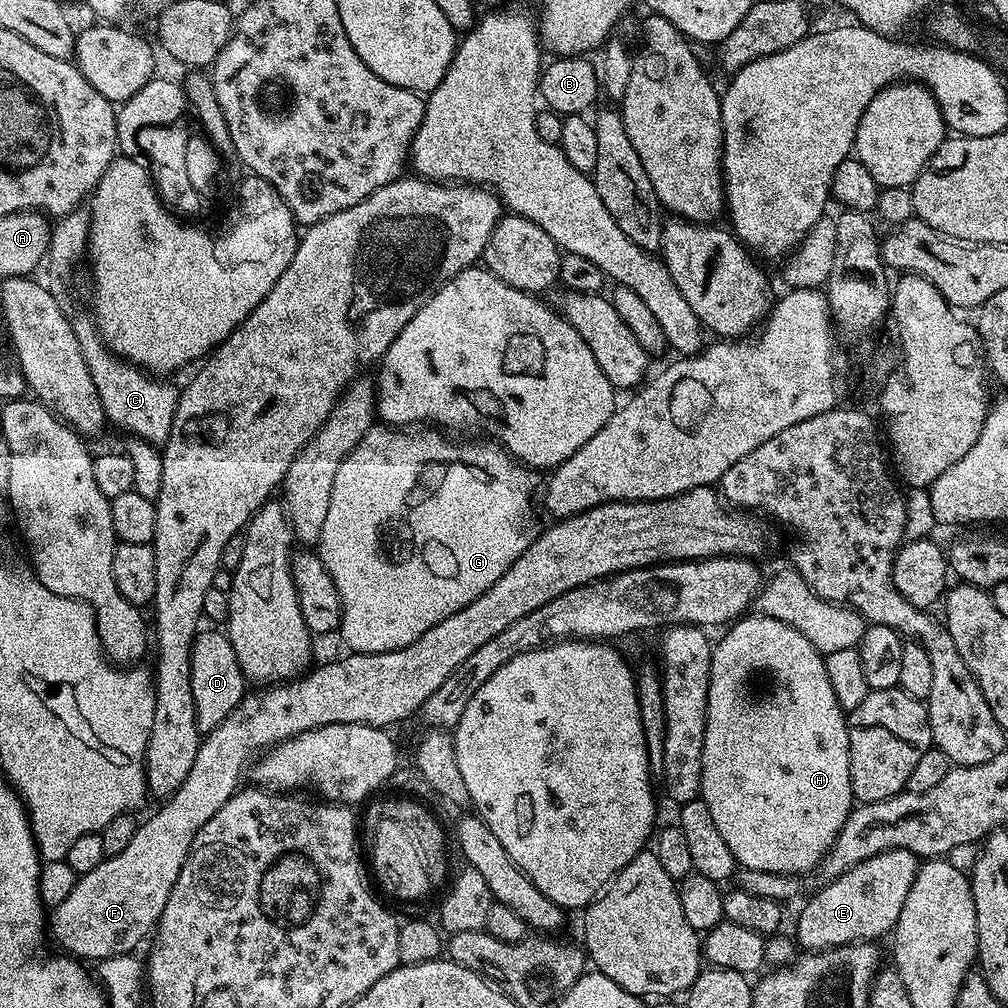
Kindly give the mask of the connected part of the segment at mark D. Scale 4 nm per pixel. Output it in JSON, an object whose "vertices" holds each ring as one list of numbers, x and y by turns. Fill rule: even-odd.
{"vertices":[[220,630,201,631,192,642,192,694,196,707,196,721,201,733,213,732,236,709,246,695,246,677,238,666,234,646]]}

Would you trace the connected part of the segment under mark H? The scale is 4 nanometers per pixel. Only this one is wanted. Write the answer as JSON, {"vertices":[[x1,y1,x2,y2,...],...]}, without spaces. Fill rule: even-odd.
{"vertices":[[752,614,737,619,727,629,729,632,720,641,718,639,715,641,712,650,708,705,706,706,706,734,702,746,700,794,706,806,710,806,710,815,713,816,722,838,726,841,726,846,730,846,730,854,734,854,737,865,741,869,789,874,811,873,822,857,832,849,832,843,838,838,848,813,854,807,854,797,850,786,850,762,848,761,848,721,844,709,838,706,838,698,834,698,830,678,826,678,826,666,821,652,801,632,794,630,786,622,763,614,750,615]]}

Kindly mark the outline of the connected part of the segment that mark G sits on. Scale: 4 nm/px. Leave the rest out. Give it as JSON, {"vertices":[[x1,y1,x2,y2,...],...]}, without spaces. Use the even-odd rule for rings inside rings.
{"vertices":[[374,426,364,435,362,442,358,442,358,446,354,446,354,450,350,450,350,454,344,457,342,466,338,466,338,474,334,474,334,486,330,494,330,506,326,506,326,522,322,522,322,530,320,531,320,539,318,541,318,555,320,561,326,566,330,578,334,578,334,586,338,590,338,598,340,599,338,636,341,636,349,644,349,649,352,652,393,652,399,648,410,646,418,637,426,634,426,630,430,630,430,626,442,622,442,618,450,618,450,614,454,614,458,610,470,606,470,602,474,602,474,598,478,598,486,590,490,590,490,586,494,586,494,582,498,582,498,578,502,578,502,574,506,574,509,566,528,548,530,540,529,537,524,537,524,531,528,528,528,511,532,508,532,491,536,488,536,480,532,477,535,476,533,469,513,460,499,444,491,439,481,439,484,440,481,444,455,444,454,441,447,440,447,438,452,439,440,430,401,430,396,426]]}

